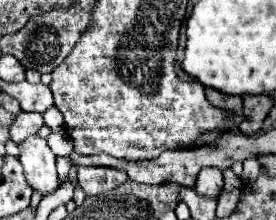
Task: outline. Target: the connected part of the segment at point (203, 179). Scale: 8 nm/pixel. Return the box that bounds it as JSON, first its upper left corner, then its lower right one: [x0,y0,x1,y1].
[194,168,224,198]

